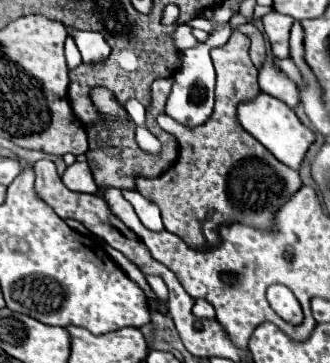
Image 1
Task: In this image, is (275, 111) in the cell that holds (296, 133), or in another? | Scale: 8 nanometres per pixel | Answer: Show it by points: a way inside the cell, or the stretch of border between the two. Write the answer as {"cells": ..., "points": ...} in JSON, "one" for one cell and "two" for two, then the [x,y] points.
{"cells":"one","points":[[295,134]]}

